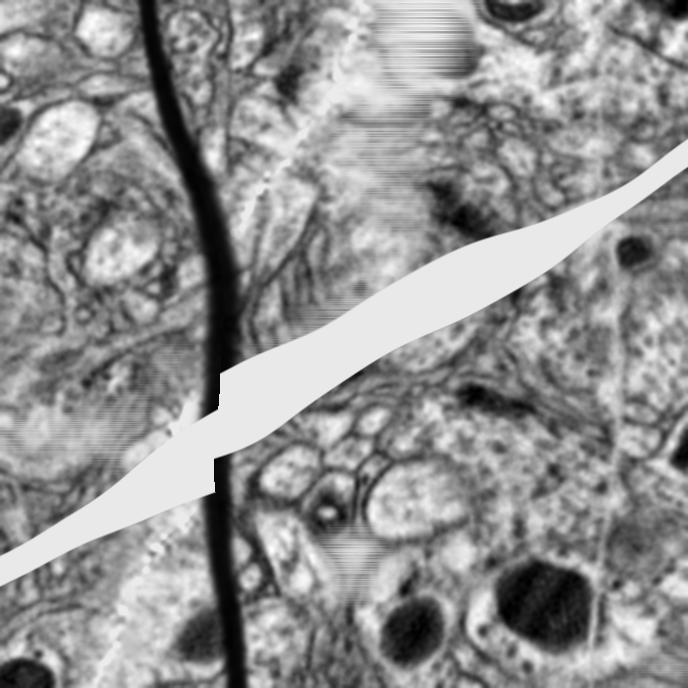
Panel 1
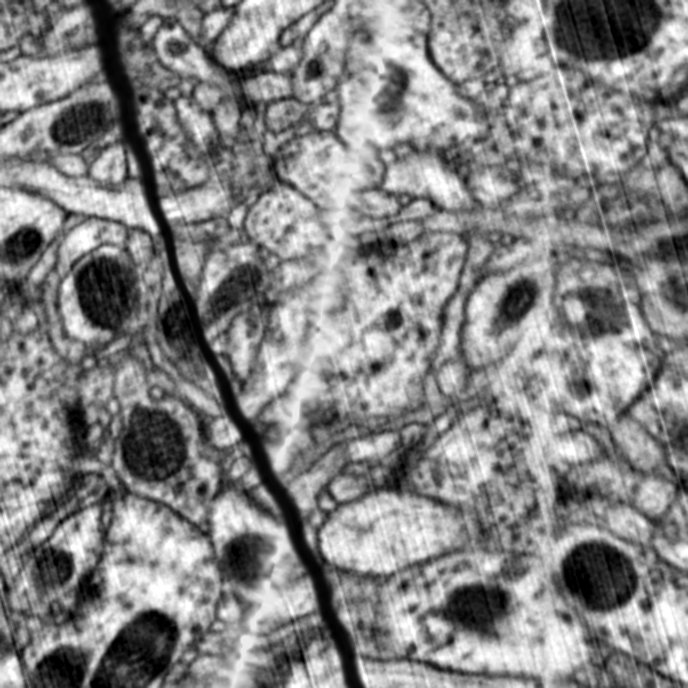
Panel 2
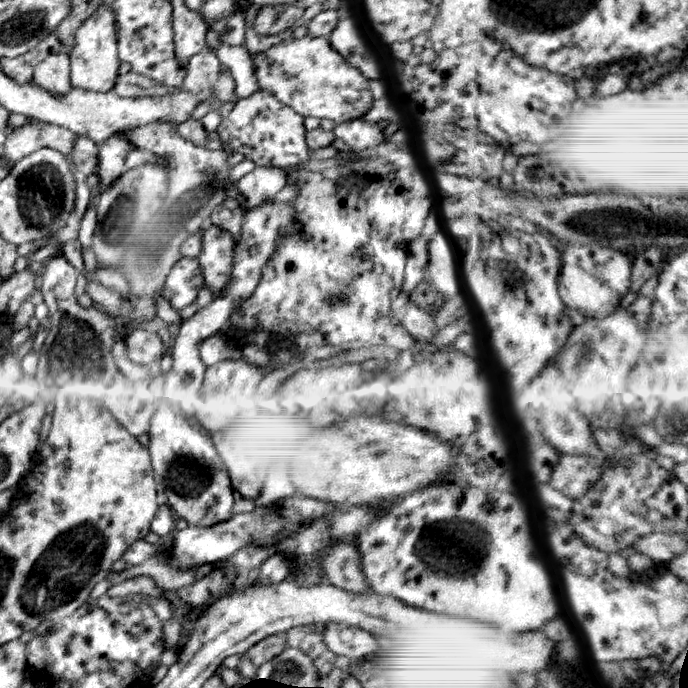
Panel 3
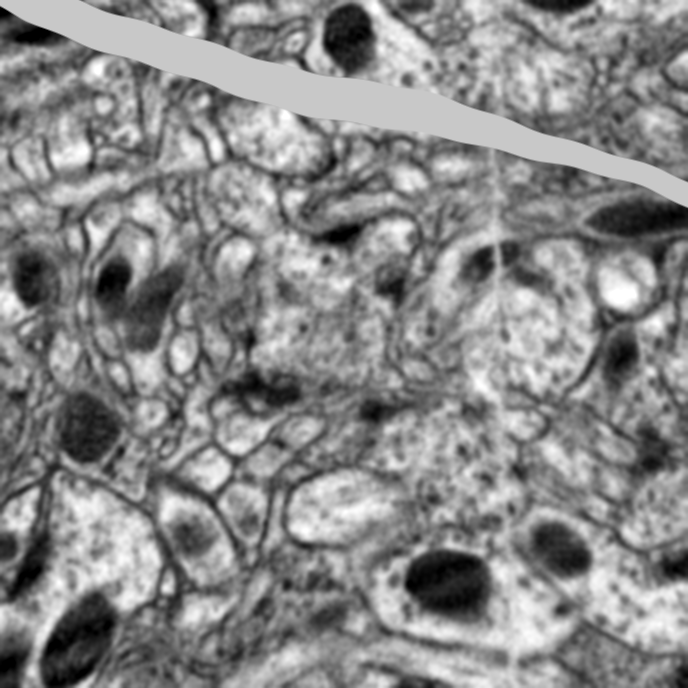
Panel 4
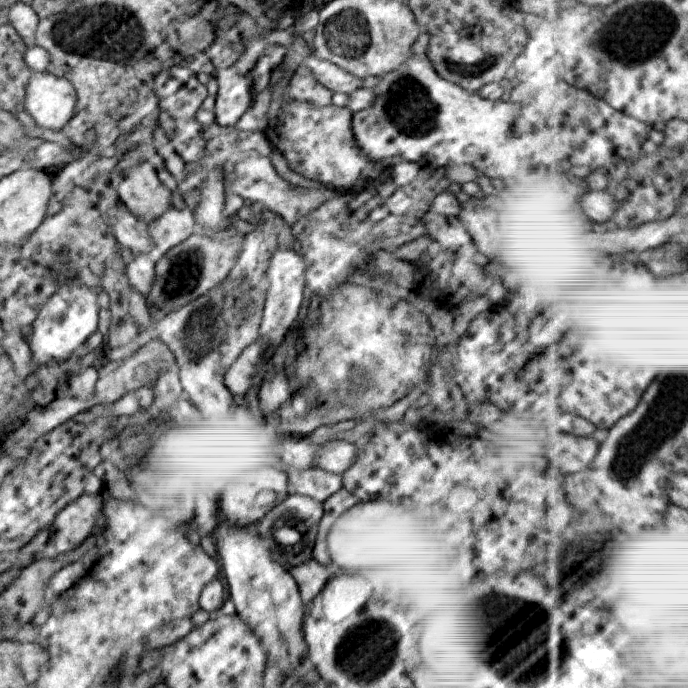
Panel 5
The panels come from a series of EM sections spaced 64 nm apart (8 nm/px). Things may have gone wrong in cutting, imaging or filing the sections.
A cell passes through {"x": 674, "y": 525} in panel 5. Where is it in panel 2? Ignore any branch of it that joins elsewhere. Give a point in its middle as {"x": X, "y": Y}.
{"x": 657, "y": 494}

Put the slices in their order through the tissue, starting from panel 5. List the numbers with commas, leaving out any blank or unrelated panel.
5, 1, 4, 3, 2

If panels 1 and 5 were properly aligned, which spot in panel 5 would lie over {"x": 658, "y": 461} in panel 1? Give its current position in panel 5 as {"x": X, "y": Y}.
{"x": 595, "y": 474}

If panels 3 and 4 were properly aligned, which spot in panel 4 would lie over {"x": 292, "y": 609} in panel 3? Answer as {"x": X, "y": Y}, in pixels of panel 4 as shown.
{"x": 301, "y": 659}

